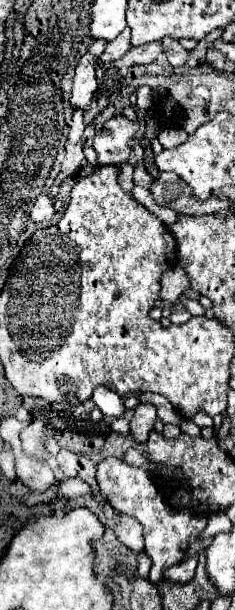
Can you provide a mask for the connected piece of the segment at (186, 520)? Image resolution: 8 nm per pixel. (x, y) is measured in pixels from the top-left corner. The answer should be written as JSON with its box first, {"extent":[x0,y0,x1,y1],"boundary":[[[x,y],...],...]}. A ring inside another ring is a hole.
{"extent":[96,458,206,583],"boundary":[[[108,458],[96,466],[96,482],[100,494],[108,498],[116,510],[132,516],[142,524],[146,540],[144,550],[152,558],[152,570],[148,577],[152,583],[160,580],[166,568],[178,564],[186,556],[186,542],[198,540],[200,532],[206,528],[206,516],[192,516],[192,512],[172,512],[172,508],[164,504],[164,496],[160,496],[160,484],[156,482],[156,476],[144,468],[134,468],[122,460]]]}

